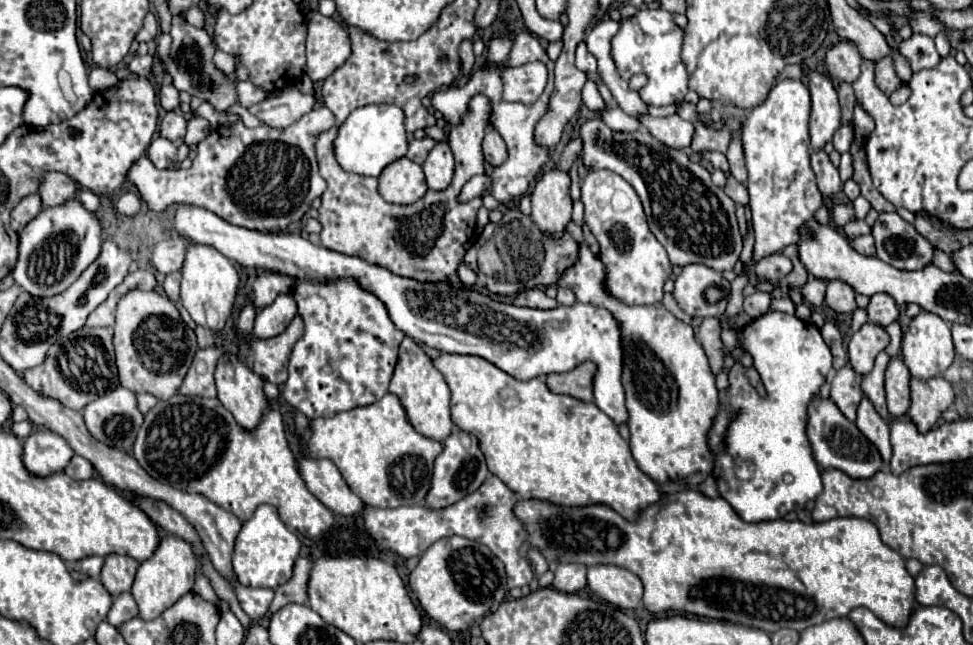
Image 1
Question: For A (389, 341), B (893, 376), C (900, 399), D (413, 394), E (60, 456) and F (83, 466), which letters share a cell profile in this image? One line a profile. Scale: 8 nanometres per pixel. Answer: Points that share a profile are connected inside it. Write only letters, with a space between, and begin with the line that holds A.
A
B C
D
E
F

